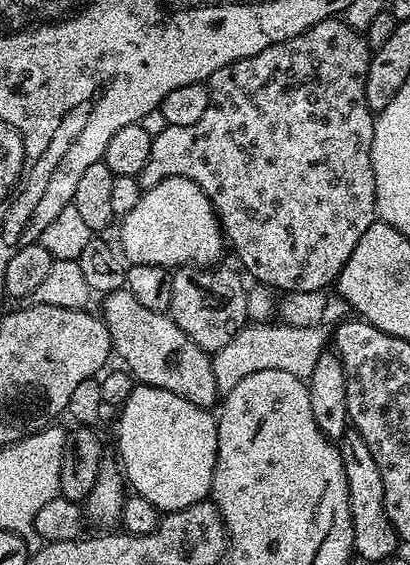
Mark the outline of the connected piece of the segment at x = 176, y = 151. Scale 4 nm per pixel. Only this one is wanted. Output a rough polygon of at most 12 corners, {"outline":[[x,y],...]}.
{"outline":[[334,16],[207,79],[153,136],[277,292],[377,218],[362,31]]}

